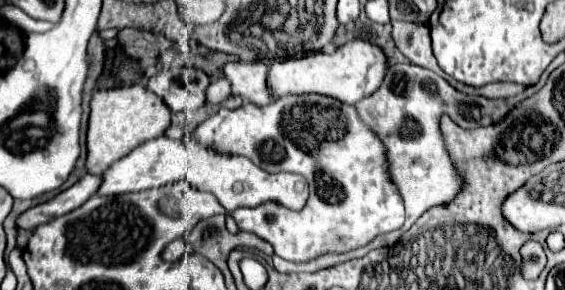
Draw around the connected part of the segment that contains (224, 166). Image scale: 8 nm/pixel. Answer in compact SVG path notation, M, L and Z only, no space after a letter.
M161 136L137 146L131 154L111 164L111 168L103 174L103 186L97 194L127 194L151 190L167 184L175 184L179 180L187 180L195 190L213 194L219 204L227 210L227 220L231 212L237 208L253 208L267 200L281 202L289 210L300 211L309 197L307 180L299 174L279 172L267 174L259 166L255 166L245 156L231 156L215 152L213 148L203 146L193 136L185 136L183 140L173 140L169 136Z

